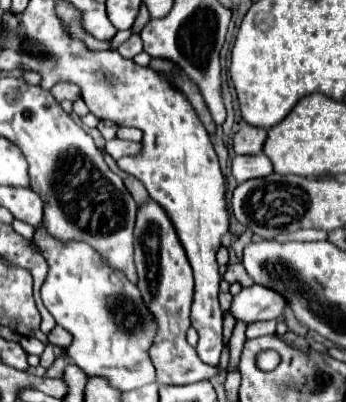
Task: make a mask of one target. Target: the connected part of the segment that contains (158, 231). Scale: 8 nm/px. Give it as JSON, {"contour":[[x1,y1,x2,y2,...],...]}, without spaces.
{"contour":[[147,200,137,208,137,224,135,224,135,266,139,274,139,290,153,312,159,328,155,336,155,344,151,346,151,360,159,374,159,384,193,384,217,374,219,368,227,368,229,350,225,348,221,354,219,366,205,366,197,356,195,348,187,344,185,332,189,328,189,308,193,302,193,272,189,260,185,256,183,244,175,234,173,222,167,218,167,212,155,202]]}

